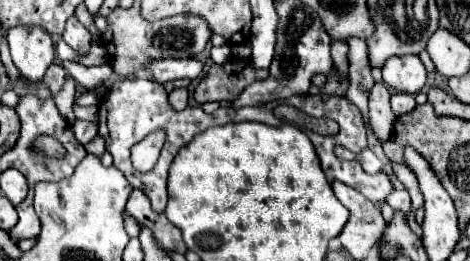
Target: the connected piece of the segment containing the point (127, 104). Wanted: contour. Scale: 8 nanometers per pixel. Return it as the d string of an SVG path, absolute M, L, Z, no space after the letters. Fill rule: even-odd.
M125 77L125 79L117 79L109 85L107 95L103 97L103 101L99 105L97 127L99 127L99 135L105 139L107 151L113 155L113 165L119 171L123 171L123 175L135 189L141 189L151 199L153 211L163 213L165 205L167 205L167 171L169 171L173 157L177 155L177 151L183 145L187 145L201 131L215 127L215 125L225 125L231 121L261 121L261 123L269 123L269 125L279 125L279 121L273 115L273 109L275 107L241 107L239 111L235 111L235 109L221 107L211 115L207 115L201 107L187 107L183 111L175 111L169 105L169 93L165 91L163 85L157 85L155 81L149 81L149 79ZM155 129L165 129L167 141L161 149L159 163L151 171L141 173L141 171L133 169L131 159L129 159L129 149Z

